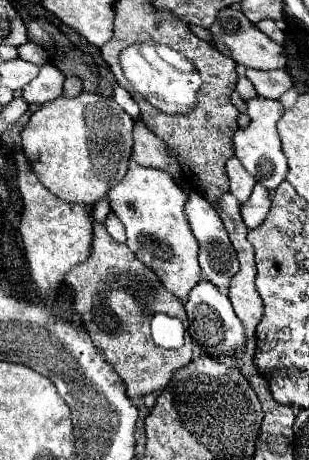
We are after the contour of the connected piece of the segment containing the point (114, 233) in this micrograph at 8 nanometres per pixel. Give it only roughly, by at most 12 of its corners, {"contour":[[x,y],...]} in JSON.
{"contour":[[116,213],[106,217],[104,225],[114,241],[124,243],[124,225]]}

